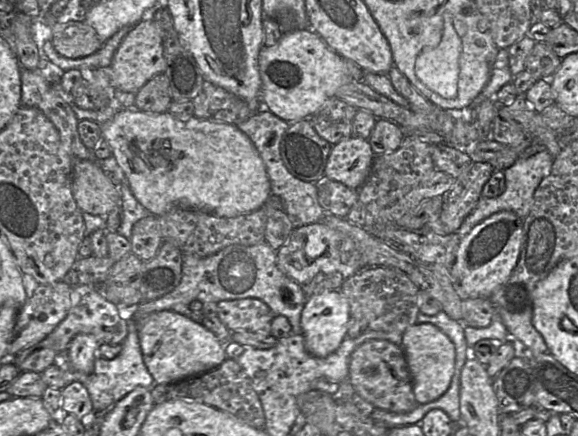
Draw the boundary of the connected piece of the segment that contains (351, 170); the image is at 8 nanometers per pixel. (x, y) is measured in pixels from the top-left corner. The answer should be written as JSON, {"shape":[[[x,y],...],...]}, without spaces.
{"shape":[[[350,137],[333,145],[325,176],[358,190],[368,179],[376,155],[369,140]]]}

